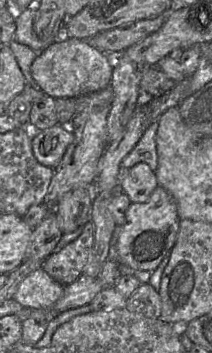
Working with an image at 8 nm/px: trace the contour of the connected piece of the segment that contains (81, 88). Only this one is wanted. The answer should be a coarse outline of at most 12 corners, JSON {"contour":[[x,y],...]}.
{"contour":[[58,40],[31,65],[55,99],[110,86],[113,62],[86,40]]}

